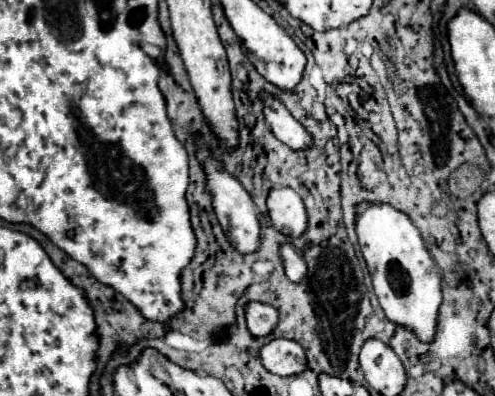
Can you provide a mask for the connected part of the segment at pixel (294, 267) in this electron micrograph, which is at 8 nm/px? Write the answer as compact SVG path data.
M281 243L279 245L279 255L281 255L283 267L285 267L285 275L291 281L299 281L307 273L307 263L303 259L303 253L295 245Z

